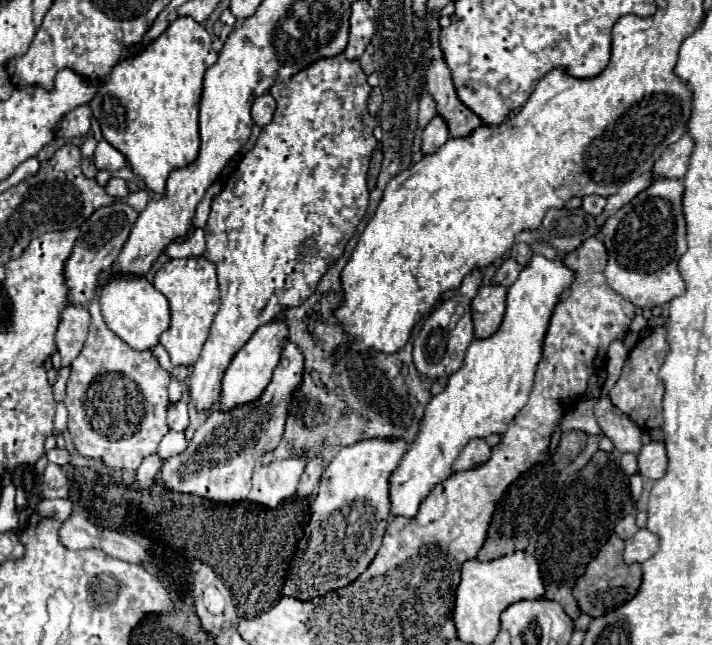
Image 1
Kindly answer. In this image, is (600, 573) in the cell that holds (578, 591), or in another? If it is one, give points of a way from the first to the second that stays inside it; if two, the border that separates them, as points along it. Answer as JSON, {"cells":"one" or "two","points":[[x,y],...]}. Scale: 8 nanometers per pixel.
{"cells":"one","points":[[590,580]]}

